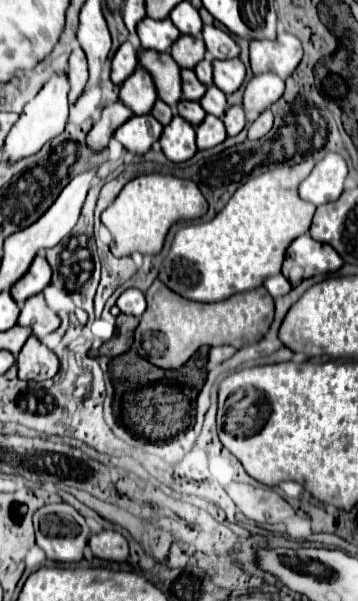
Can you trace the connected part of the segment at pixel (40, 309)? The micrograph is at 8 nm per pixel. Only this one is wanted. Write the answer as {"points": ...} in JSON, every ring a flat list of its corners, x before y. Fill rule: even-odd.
{"points":[[38,293,24,303,18,323,22,327,30,327,32,333,42,341,48,333,52,333,60,327,60,317,46,305,44,295]]}

